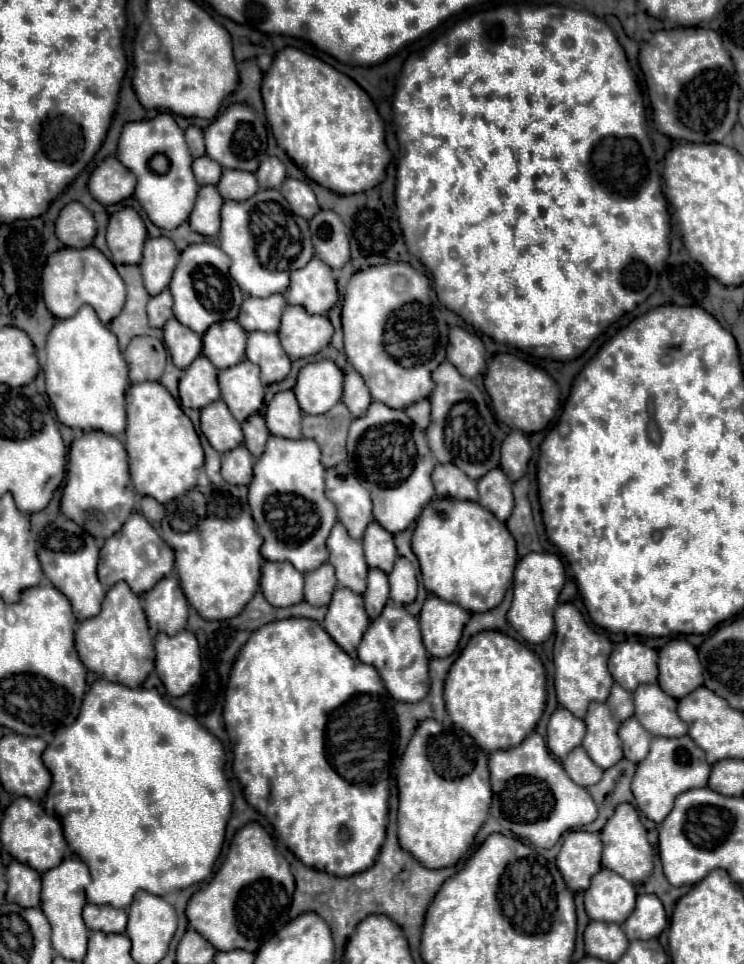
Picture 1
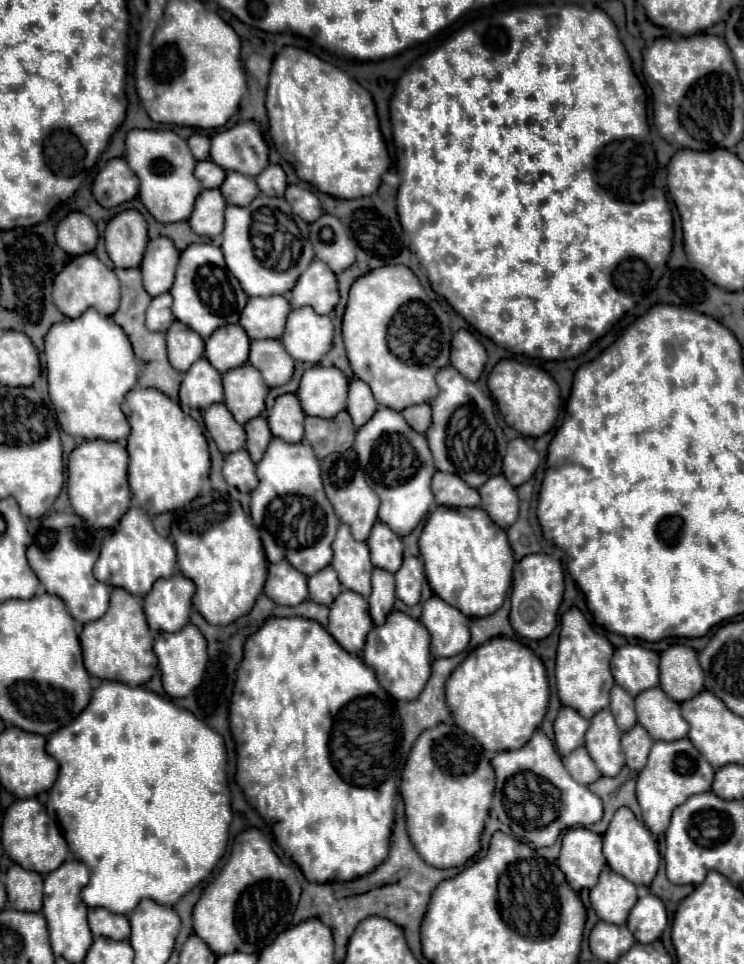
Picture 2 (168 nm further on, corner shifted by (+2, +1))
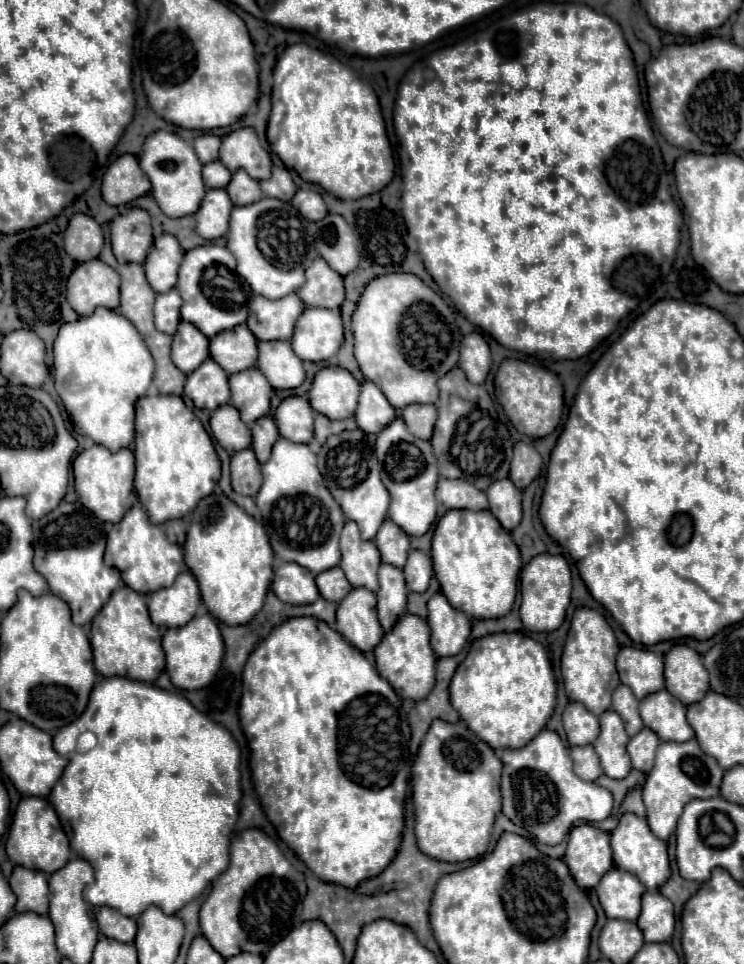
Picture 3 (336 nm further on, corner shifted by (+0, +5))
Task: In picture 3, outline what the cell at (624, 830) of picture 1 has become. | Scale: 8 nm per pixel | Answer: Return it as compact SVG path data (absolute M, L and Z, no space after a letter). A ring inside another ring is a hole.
M626 812L616 830L610 834L610 846L612 846L612 858L614 864L622 870L628 870L630 874L636 874L640 878L640 882L644 882L644 886L654 892L658 890L670 876L670 862L668 862L668 850L666 850L666 842L656 838L650 828L646 818L640 818L636 814Z

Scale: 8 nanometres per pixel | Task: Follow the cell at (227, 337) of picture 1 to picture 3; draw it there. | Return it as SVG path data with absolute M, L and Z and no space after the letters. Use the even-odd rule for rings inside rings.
M240 324L232 330L224 330L224 334L216 334L216 338L210 340L210 356L228 374L236 374L256 364L258 358L256 346L258 342L256 338L252 338L248 326Z

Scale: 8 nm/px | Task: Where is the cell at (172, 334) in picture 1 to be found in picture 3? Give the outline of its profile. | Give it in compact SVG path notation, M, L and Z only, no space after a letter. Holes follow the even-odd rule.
M180 322L172 336L172 362L190 374L208 358L208 338L190 322Z

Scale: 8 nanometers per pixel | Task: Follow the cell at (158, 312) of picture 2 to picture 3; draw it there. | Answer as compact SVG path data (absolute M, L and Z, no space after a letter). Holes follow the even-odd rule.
M176 288L156 296L154 324L160 332L166 332L166 334L176 332L176 326L180 322L180 306L182 306L182 300L180 300L180 294Z

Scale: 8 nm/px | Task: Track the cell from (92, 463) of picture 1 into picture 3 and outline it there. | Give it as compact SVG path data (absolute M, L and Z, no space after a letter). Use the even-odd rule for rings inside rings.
M94 444L92 448L80 452L72 464L74 472L74 488L82 506L88 506L102 522L120 522L124 514L132 508L134 494L134 454L130 448L110 452L108 448Z

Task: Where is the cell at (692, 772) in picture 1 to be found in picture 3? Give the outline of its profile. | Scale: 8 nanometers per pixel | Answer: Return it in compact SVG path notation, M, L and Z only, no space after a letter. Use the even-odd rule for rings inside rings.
M692 738L688 742L662 742L656 750L654 768L648 772L642 798L646 804L646 820L652 830L662 840L668 840L670 834L676 830L678 816L682 814L682 808L692 798L712 798L720 794L720 782L722 782L724 770L720 770L718 762L714 758L708 758L698 742Z

